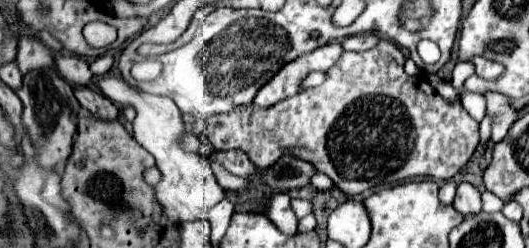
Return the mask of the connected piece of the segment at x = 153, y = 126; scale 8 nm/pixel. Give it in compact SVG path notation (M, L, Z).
M111 75L97 79L97 87L113 103L135 107L137 117L133 121L133 137L155 157L157 167L161 171L161 181L153 187L153 191L155 191L157 203L163 207L163 213L171 221L175 219L175 223L207 217L207 211L225 197L225 189L219 187L219 183L205 159L201 159L197 153L187 153L179 147L179 139L185 133L185 129L183 129L183 121L181 121L181 111L175 105L175 101L169 97L143 93L143 91L127 85L123 79L117 79Z

